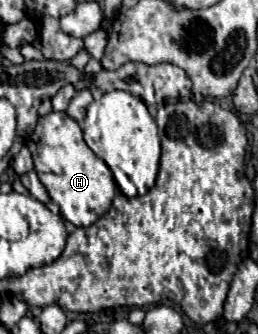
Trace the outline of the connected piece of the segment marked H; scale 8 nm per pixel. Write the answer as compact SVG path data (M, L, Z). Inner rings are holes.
M52 111L38 119L34 133L28 137L28 149L34 157L36 173L50 199L60 207L60 215L76 227L90 227L112 205L116 183L108 165L98 159L82 139L80 125L66 111Z

